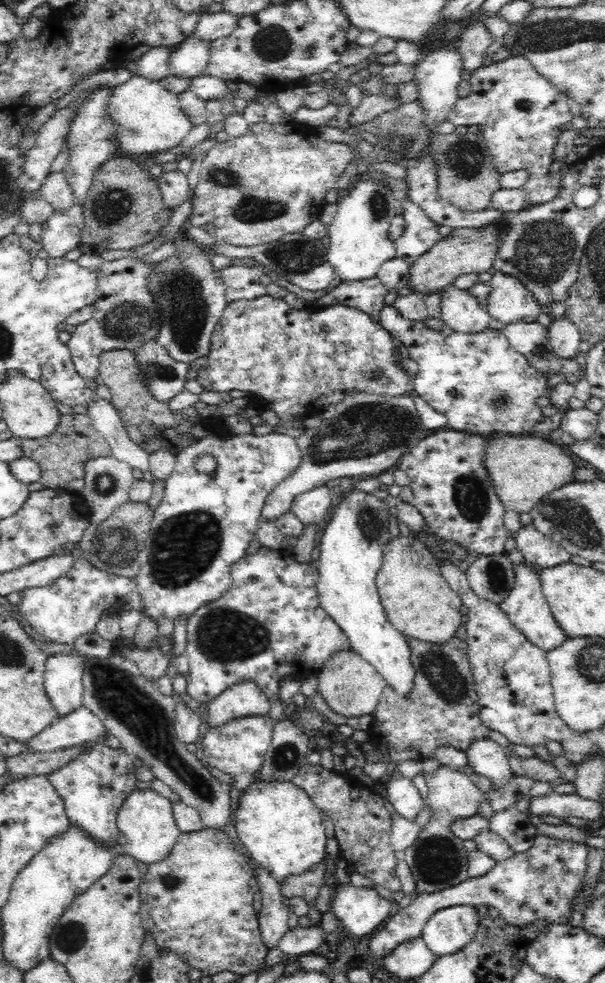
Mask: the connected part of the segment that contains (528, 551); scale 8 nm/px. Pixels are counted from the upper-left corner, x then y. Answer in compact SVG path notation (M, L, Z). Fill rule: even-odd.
M532 523L521 527L514 537L516 548L524 557L525 563L550 568L570 561L571 554L546 534L538 531Z

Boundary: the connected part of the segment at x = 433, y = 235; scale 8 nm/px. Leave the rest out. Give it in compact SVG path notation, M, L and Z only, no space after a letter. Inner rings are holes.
M408 196L401 204L405 228L402 236L399 236L395 242L395 258L404 260L411 266L443 237L440 235L439 225L433 222L422 208L412 203Z

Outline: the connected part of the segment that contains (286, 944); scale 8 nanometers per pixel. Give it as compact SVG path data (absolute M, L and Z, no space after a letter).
M320 923L309 927L288 929L286 934L279 940L279 950L284 955L297 956L312 954L325 948L324 938Z

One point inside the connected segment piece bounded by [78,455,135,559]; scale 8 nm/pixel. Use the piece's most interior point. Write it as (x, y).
(108, 480)

